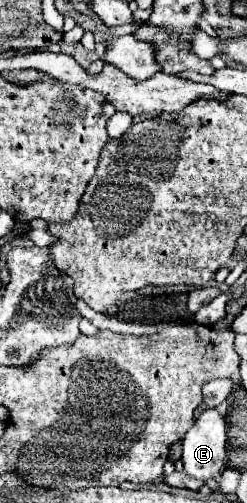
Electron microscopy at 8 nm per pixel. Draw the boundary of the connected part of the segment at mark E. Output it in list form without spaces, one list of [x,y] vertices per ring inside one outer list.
[[[203,410],[183,438],[183,470],[201,482],[213,480],[227,468],[227,424],[217,410]]]

